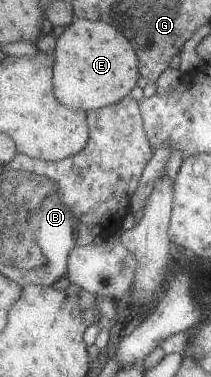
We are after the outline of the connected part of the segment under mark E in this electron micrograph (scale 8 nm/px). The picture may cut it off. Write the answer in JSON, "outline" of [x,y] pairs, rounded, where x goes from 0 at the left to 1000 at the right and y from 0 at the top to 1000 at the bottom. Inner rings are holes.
{"outline":[[[360,48],[265,103],[261,249],[327,286],[412,294],[526,281],[659,225],[659,146],[621,106],[498,56]]]}

